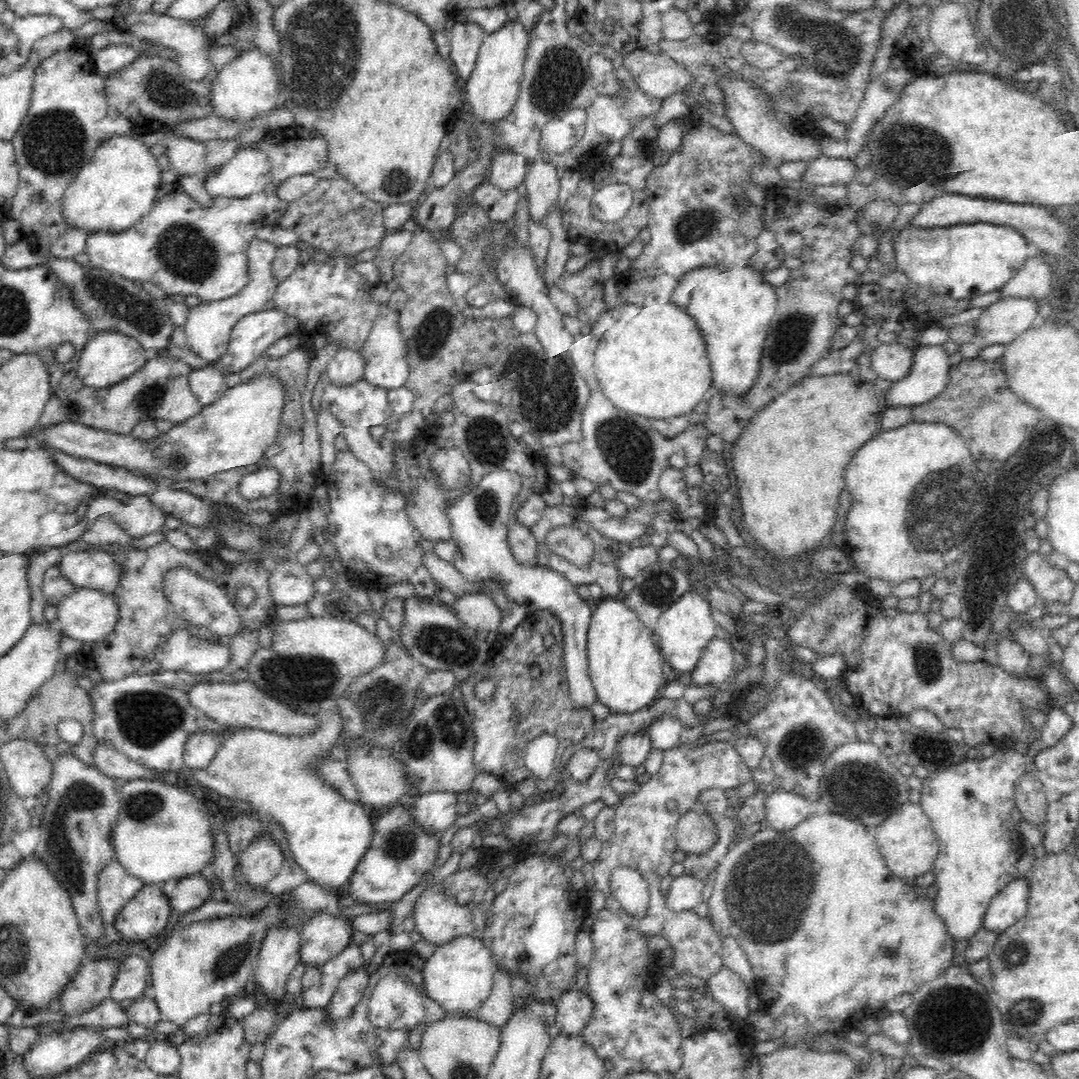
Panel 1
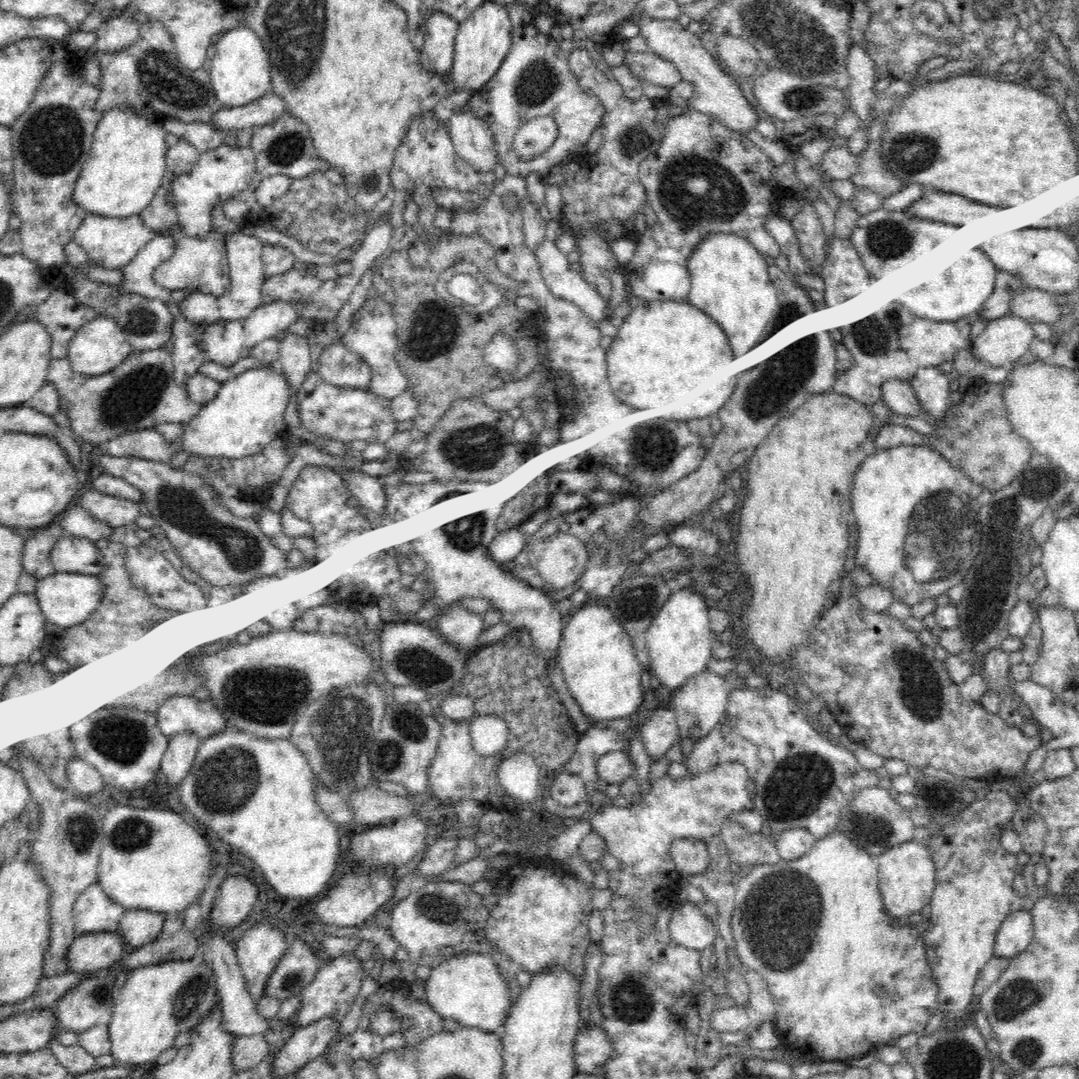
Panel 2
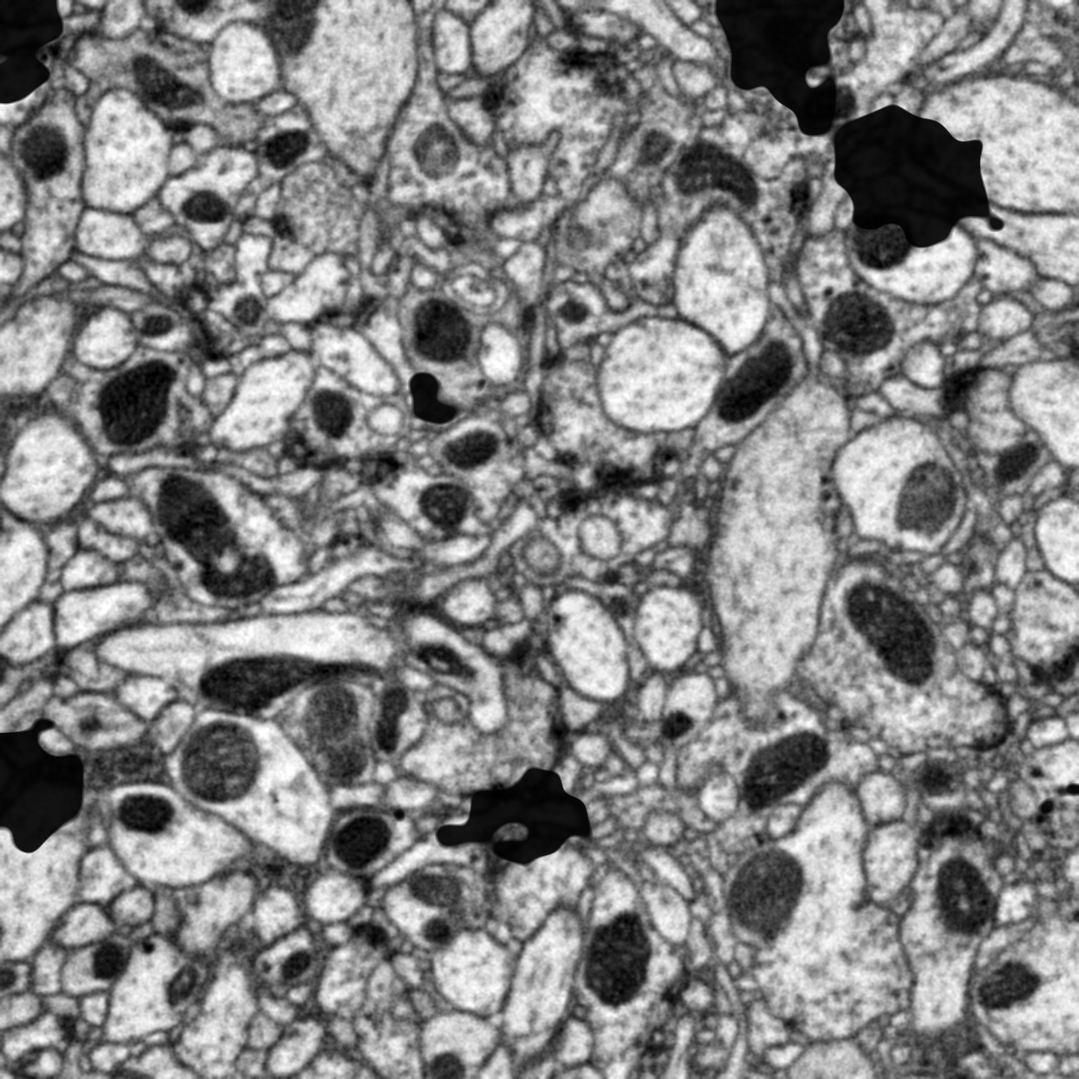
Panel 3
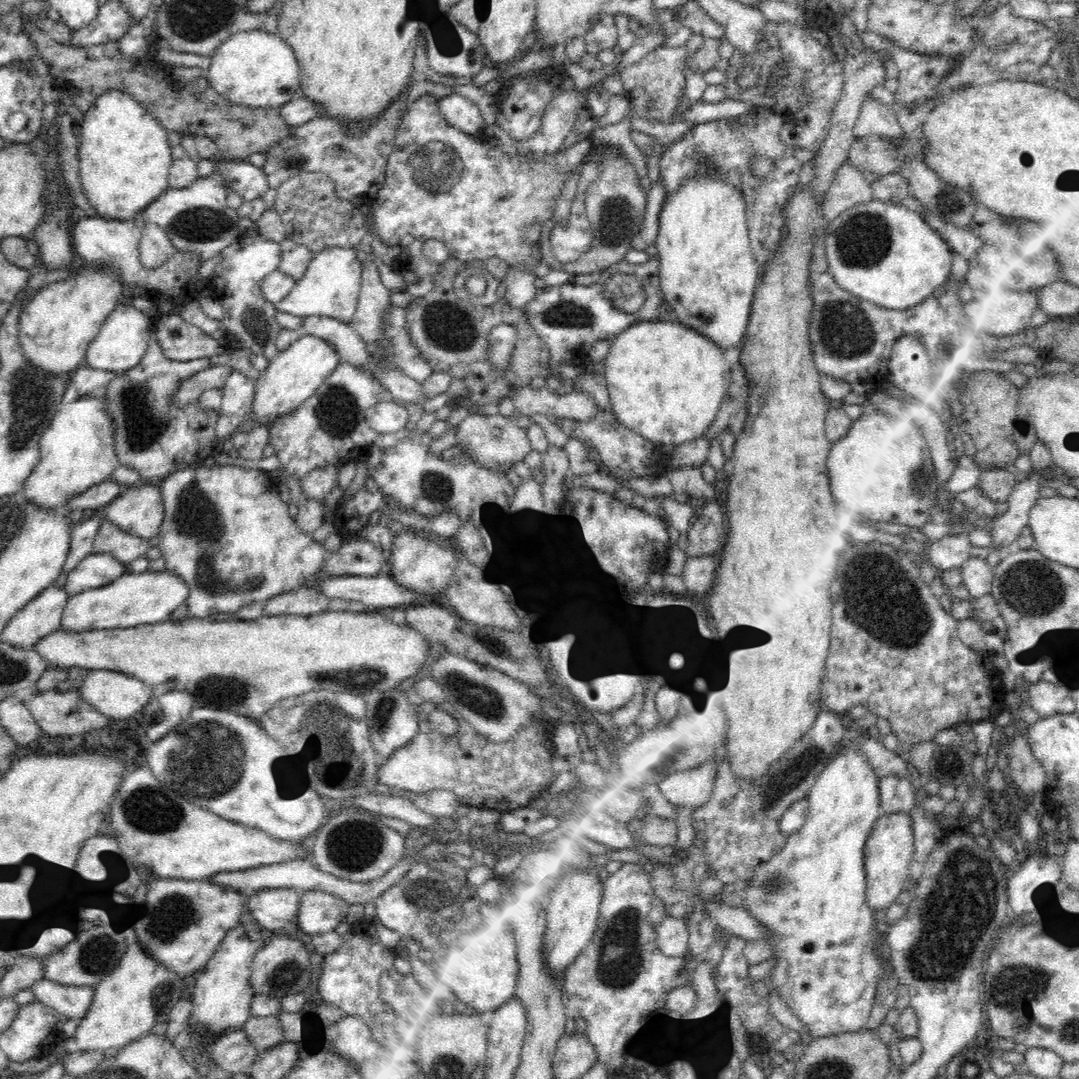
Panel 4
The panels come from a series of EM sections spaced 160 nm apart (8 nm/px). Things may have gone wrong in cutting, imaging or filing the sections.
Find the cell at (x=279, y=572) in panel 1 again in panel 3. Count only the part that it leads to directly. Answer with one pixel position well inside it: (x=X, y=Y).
(x=309, y=595)

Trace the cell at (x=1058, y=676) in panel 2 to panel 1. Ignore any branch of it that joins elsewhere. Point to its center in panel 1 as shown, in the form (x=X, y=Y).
(x=1051, y=584)

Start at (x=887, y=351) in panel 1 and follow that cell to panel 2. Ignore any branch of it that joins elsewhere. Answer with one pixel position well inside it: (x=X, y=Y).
(x=900, y=397)

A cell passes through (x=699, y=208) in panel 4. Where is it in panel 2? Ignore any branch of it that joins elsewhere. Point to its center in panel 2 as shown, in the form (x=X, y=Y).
(x=732, y=286)

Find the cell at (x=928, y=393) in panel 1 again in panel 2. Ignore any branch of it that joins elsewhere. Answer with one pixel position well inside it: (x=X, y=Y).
(x=932, y=386)

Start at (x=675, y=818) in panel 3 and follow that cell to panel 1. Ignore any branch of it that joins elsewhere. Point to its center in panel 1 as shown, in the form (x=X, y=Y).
(x=694, y=834)

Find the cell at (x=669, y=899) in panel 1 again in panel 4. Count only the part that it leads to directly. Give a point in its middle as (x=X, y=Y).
(x=671, y=933)

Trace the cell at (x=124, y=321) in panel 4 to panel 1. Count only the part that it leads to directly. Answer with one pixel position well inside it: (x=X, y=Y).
(x=109, y=358)

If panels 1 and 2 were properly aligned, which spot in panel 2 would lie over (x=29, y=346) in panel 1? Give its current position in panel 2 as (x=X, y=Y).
(x=23, y=337)

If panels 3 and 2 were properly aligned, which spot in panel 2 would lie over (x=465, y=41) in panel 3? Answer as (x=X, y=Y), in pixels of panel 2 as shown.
(x=455, y=39)

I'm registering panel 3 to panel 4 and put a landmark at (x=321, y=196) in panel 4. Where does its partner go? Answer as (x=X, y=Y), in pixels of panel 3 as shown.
(x=318, y=188)

